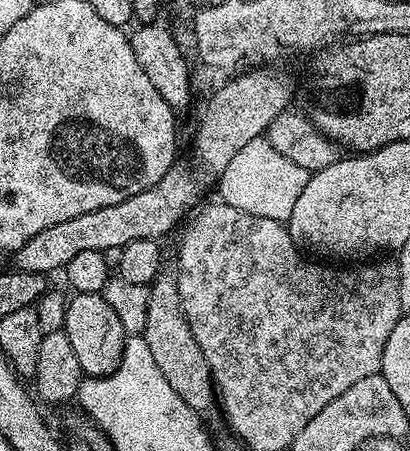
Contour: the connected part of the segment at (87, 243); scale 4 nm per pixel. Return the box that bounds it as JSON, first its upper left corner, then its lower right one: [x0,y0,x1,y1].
[16,66,293,274]

